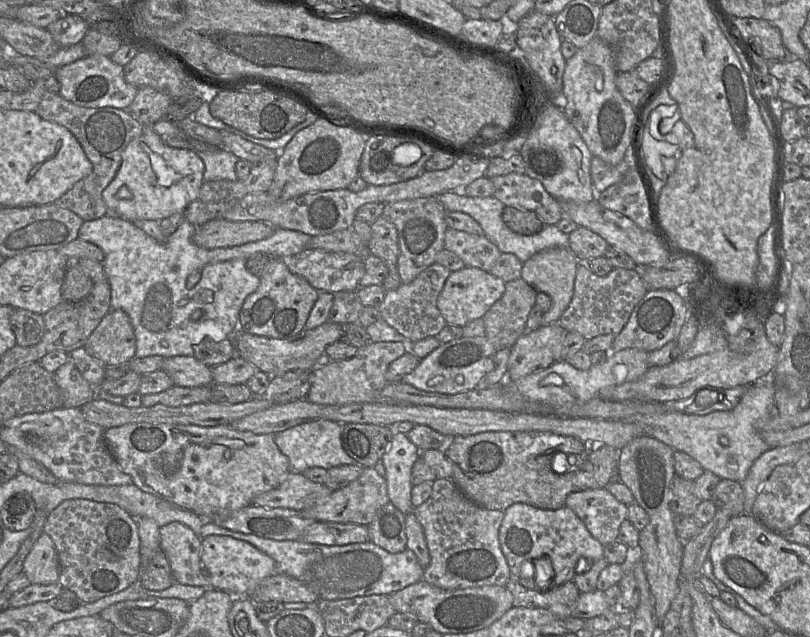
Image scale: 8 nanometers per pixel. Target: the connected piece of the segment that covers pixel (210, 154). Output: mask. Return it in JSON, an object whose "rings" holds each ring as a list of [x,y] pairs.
{"rings":[[[206,149],[197,151],[197,154],[205,165],[203,174],[204,182],[213,180],[238,180],[235,167],[239,158],[233,153],[226,149]]]}

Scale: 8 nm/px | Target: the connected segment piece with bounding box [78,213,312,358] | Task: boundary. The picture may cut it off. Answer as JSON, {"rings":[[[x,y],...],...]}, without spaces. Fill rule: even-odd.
{"rings":[[[111,213],[95,220],[84,221],[79,229],[78,238],[97,245],[104,253],[102,264],[111,289],[111,309],[122,310],[129,316],[136,338],[137,358],[193,356],[193,346],[205,338],[220,342],[233,337],[234,341],[235,332],[239,328],[242,305],[247,296],[255,292],[260,285],[260,278],[247,270],[246,260],[259,253],[283,258],[311,249],[309,243],[312,236],[282,228],[276,228],[270,237],[255,242],[205,249],[193,242],[195,230],[196,226],[184,218],[166,241],[158,242],[136,227],[133,222]],[[194,271],[201,271],[201,278],[195,286],[187,288],[187,278]]]}

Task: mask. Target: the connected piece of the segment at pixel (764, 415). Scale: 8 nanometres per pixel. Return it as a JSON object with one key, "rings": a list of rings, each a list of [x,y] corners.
{"rings":[[[774,370],[773,373],[769,373],[758,380],[754,382],[751,385],[739,385],[746,387],[746,392],[744,393],[743,397],[739,401],[739,403],[732,409],[728,411],[714,411],[706,415],[697,415],[697,414],[686,414],[681,412],[665,412],[665,413],[646,413],[646,414],[635,414],[627,419],[623,419],[622,421],[626,422],[633,422],[636,425],[640,425],[647,434],[647,436],[652,436],[656,438],[657,440],[660,440],[661,442],[664,442],[665,444],[672,447],[675,451],[683,451],[692,456],[694,459],[696,459],[704,468],[704,470],[709,470],[719,476],[721,479],[729,479],[734,480],[738,482],[743,482],[743,480],[746,478],[753,462],[764,452],[770,449],[770,447],[765,443],[765,441],[761,438],[759,431],[760,429],[768,422],[768,420],[773,416],[773,410],[775,406],[775,393],[776,393],[776,385],[775,385],[775,376],[774,376]]]}

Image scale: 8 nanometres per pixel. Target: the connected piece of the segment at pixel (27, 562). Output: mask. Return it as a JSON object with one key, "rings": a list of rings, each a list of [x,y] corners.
{"rings":[[[42,533],[23,561],[23,573],[32,584],[58,583],[60,565],[51,537]]]}

